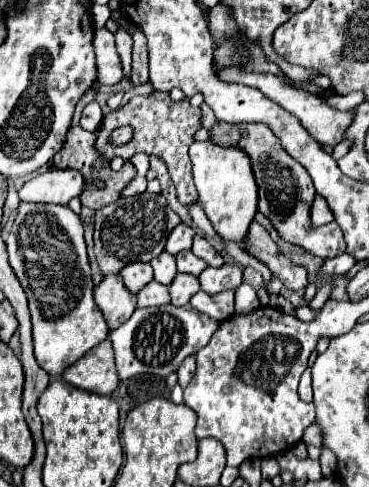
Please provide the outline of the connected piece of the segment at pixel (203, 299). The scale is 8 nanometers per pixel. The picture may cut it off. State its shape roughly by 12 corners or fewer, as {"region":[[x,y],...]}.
{"region":[[233,290],[197,292],[189,304],[215,320],[233,316]]}

